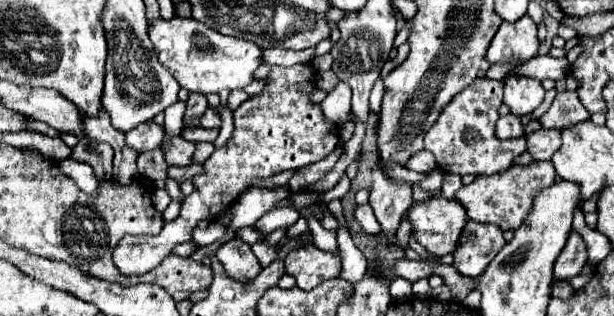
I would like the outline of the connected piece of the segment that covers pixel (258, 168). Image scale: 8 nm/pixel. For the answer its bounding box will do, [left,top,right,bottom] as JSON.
[114,63,340,275]

